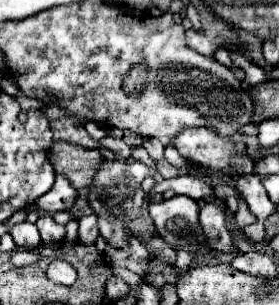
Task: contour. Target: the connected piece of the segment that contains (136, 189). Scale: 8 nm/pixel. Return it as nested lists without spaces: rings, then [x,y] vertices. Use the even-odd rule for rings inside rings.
[[[106,161],[102,169],[96,173],[90,189],[90,203],[94,207],[94,213],[98,215],[98,227],[100,235],[106,237],[110,247],[128,247],[128,241],[124,239],[126,229],[136,229],[136,223],[140,219],[140,207],[144,203],[142,193],[142,181],[148,177],[148,167],[142,163],[112,163]]]

